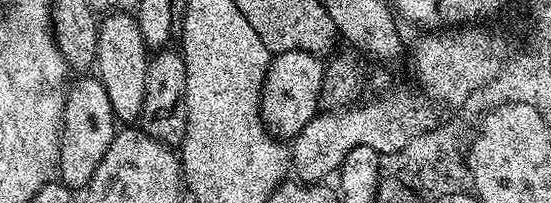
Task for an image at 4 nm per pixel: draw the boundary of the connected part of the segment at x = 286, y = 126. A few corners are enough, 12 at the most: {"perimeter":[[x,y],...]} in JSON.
{"perimeter":[[302,50],[271,57],[261,116],[290,140],[319,113],[325,65]]}

